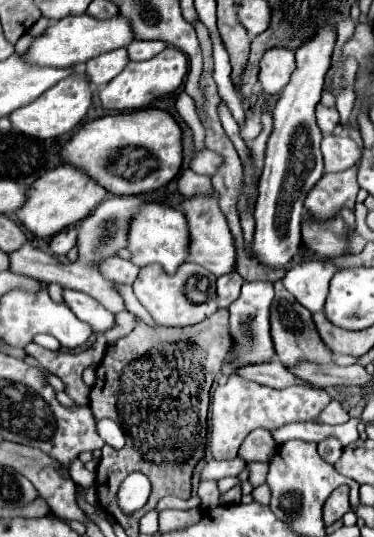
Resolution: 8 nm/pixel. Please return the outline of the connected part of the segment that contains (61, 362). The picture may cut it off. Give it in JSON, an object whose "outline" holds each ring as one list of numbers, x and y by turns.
{"outline":[[128,310,116,314,116,320,120,322,120,330,110,330,104,338,98,338,96,344,94,344,90,350,84,350,84,352,80,352,80,354,52,352,52,350,46,350,46,348,36,346,36,344,28,344,28,346,26,346,26,352,28,352,30,356,34,356,46,372,56,374,56,376,66,384,66,394,68,394,76,404,82,404,82,406,84,406,84,404,88,404,88,394,90,394,90,388,82,382,82,372,84,372,84,368,88,368,90,364,98,364,98,362,102,360,102,356,104,356,104,348,108,346,108,342,112,342,112,340,116,340,116,338,120,338,120,336,130,334,130,330,136,326,136,316,134,316,132,312,128,312]]}

